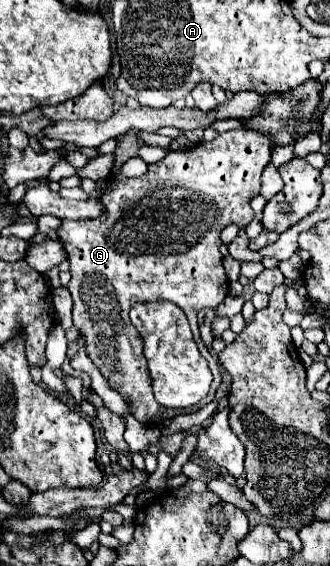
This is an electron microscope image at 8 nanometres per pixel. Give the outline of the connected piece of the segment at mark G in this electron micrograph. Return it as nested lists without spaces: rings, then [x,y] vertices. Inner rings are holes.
[[[248,129],[226,131],[220,133],[216,139],[202,141],[190,149],[170,151],[162,161],[152,163],[146,175],[128,179],[118,175],[116,167],[120,167],[126,159],[136,155],[136,131],[128,131],[118,139],[120,145],[114,151],[116,155],[114,173],[108,177],[108,183],[112,187],[110,193],[102,197],[106,213],[98,219],[62,221],[62,227],[58,229],[58,237],[64,241],[70,261],[70,273],[72,273],[72,279],[68,283],[68,291],[72,293],[74,299],[72,321],[78,333],[86,341],[86,353],[96,365],[96,369],[104,375],[110,389],[128,397],[128,411],[136,417],[136,421],[148,425],[154,421],[168,421],[180,413],[198,411],[202,405],[210,403],[216,395],[216,389],[222,379],[220,365],[218,359],[210,355],[210,351],[200,339],[198,311],[206,307],[212,309],[218,307],[218,303],[222,303],[224,297],[228,295],[228,277],[224,275],[222,255],[220,255],[220,245],[222,245],[220,233],[224,227],[232,223],[244,229],[254,219],[250,201],[260,195],[260,185],[262,185],[260,175],[262,169],[270,163],[272,145],[266,137],[262,137],[262,133],[256,131],[248,131]],[[146,301],[172,301],[174,305],[178,305],[186,313],[198,349],[210,365],[210,371],[214,375],[210,395],[204,401],[200,401],[194,409],[168,409],[154,399],[148,363],[142,351],[142,337],[140,333],[136,333],[136,327],[130,323],[128,317],[132,305]]]

